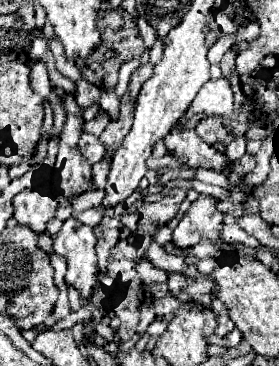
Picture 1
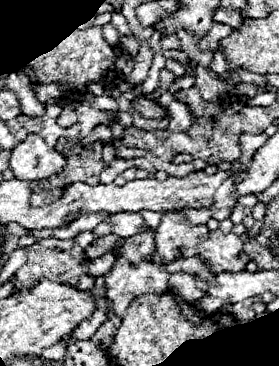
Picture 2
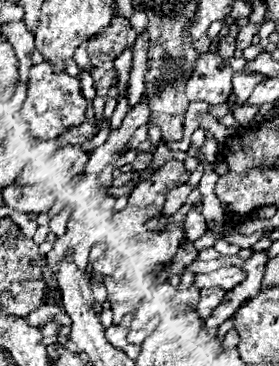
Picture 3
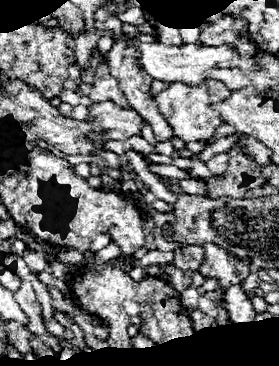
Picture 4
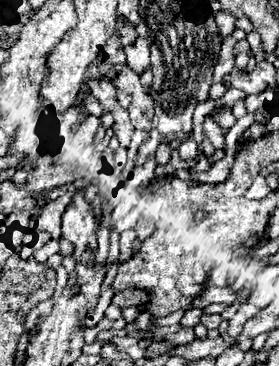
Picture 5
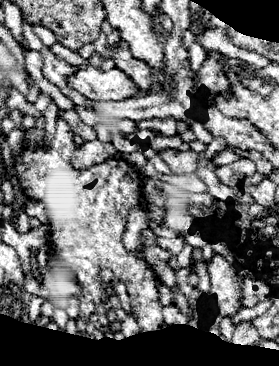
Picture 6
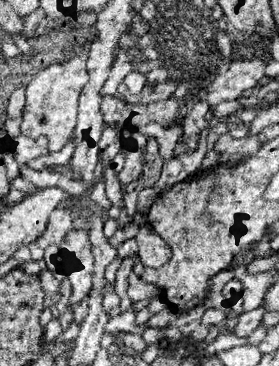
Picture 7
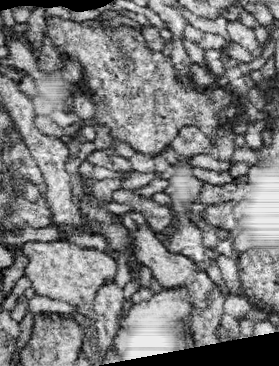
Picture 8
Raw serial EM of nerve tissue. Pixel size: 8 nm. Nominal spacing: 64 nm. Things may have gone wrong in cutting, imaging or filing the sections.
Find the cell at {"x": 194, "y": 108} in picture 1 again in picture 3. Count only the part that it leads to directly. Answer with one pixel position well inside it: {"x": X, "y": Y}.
{"x": 211, "y": 81}

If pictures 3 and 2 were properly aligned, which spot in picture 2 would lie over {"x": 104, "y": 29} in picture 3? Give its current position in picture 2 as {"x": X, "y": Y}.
{"x": 50, "y": 271}

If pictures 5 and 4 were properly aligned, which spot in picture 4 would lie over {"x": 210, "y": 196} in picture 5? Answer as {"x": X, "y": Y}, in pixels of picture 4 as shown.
{"x": 125, "y": 258}

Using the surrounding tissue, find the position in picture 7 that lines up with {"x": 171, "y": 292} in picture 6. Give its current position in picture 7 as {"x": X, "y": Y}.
{"x": 261, "y": 132}

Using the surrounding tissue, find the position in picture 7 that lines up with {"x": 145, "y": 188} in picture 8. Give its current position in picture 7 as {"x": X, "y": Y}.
{"x": 119, "y": 199}

